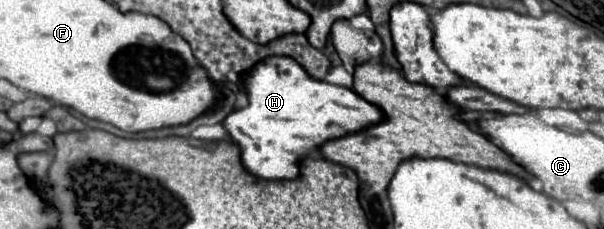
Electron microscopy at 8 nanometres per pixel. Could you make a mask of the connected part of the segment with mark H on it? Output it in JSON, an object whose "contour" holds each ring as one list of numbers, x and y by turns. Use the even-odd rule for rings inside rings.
{"contour":[[274,55,264,59,254,67,254,71,250,71,250,75,246,75,244,85,248,91,250,105,232,111,222,125,228,129,230,137,238,143,244,167,260,179,298,179,302,159,312,151,316,151,318,147,322,147,326,141,364,131,366,127,372,127,374,123,386,119,384,111,378,105,362,99,354,89,314,79,298,61,290,57]]}

